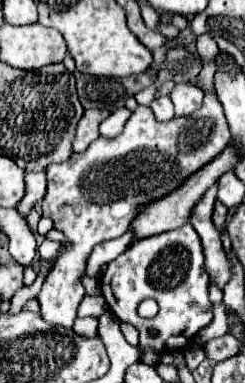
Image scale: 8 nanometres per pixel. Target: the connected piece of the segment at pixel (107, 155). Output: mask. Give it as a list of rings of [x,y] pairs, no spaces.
[[[207,33],[197,37],[196,51],[203,60],[199,72],[205,90],[203,108],[191,116],[157,122],[151,108],[137,106],[117,138],[97,138],[85,152],[71,154],[67,162],[45,170],[49,184],[43,198],[43,216],[49,216],[55,222],[55,228],[69,240],[69,246],[61,248],[61,254],[53,262],[37,296],[41,314],[49,324],[73,326],[77,308],[85,296],[81,278],[85,276],[85,266],[93,248],[105,240],[123,236],[135,218],[139,204],[153,202],[175,190],[183,178],[211,162],[229,144],[229,124],[223,106],[213,92],[213,74],[216,73],[213,58],[219,48]]]

